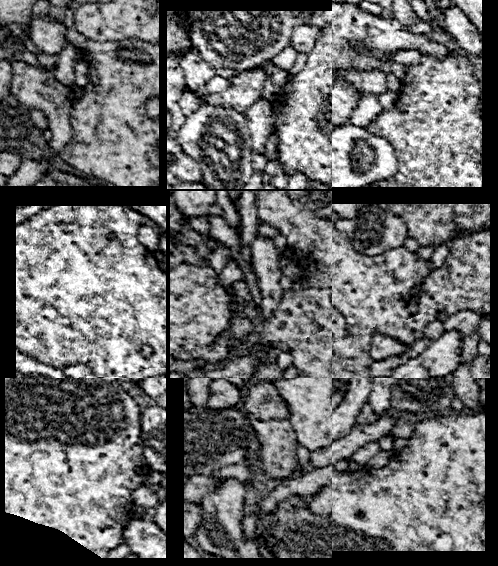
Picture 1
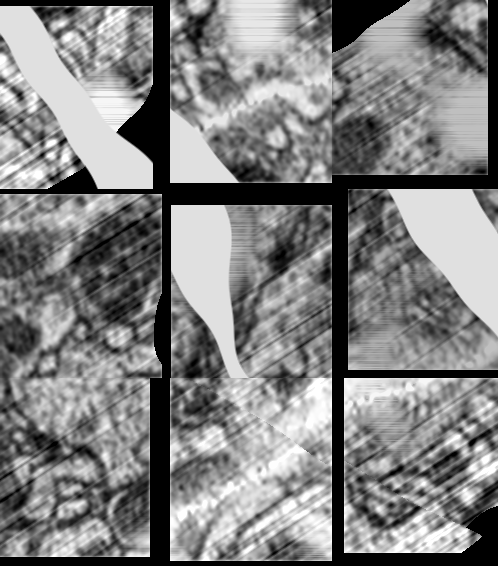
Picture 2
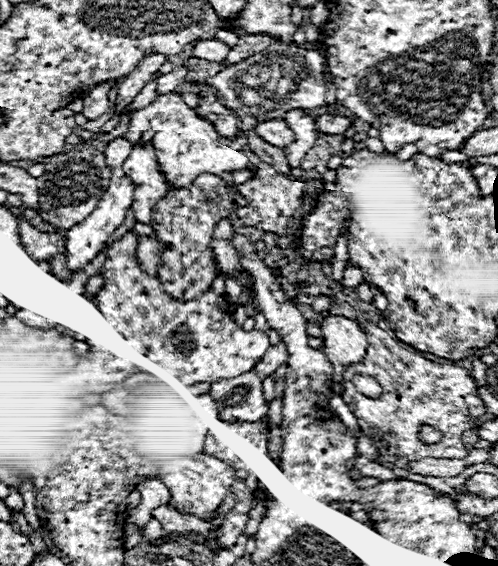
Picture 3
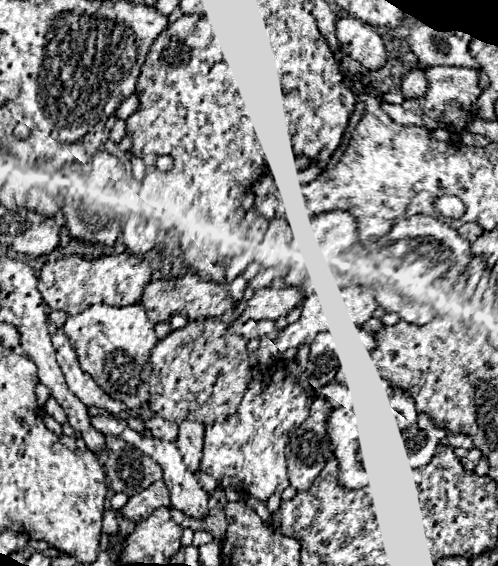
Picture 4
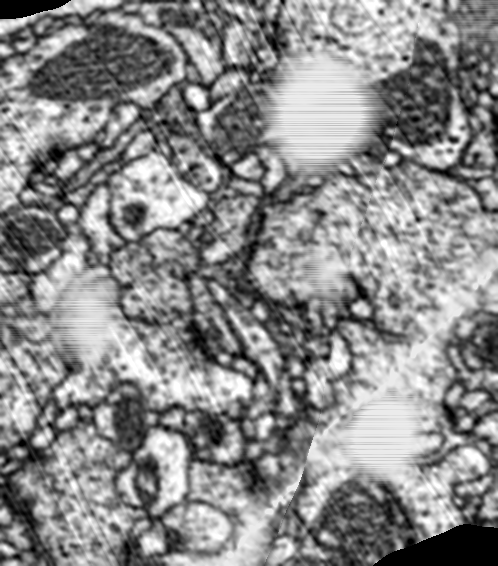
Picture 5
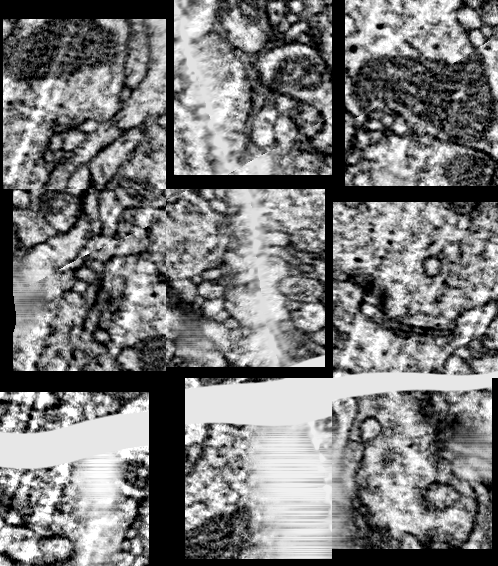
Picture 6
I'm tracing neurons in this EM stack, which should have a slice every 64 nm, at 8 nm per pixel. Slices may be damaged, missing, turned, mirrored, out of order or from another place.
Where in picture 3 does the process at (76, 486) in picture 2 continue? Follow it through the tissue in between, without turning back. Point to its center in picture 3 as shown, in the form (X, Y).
(302, 127)

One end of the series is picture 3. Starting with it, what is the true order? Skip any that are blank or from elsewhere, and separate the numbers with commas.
3, 5, 1, 4, 6, 2

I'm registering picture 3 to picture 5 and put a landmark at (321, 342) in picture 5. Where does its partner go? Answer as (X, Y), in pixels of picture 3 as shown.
(340, 306)

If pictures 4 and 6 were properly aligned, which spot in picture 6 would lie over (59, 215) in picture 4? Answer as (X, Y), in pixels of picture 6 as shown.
(266, 37)

